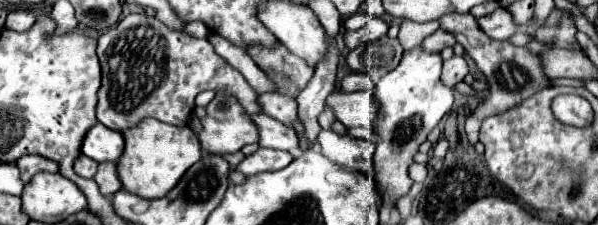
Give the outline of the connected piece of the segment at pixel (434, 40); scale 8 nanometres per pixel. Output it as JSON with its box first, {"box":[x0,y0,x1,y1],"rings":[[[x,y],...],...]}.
{"box":[421,30,455,54],"rings":[[[437,30],[435,34],[431,34],[431,36],[427,36],[427,38],[423,40],[421,48],[435,54],[435,52],[441,52],[443,48],[447,48],[447,46],[453,46],[453,44],[455,44],[455,38],[451,40],[451,34],[447,34],[447,32],[443,32],[443,30]]]}

